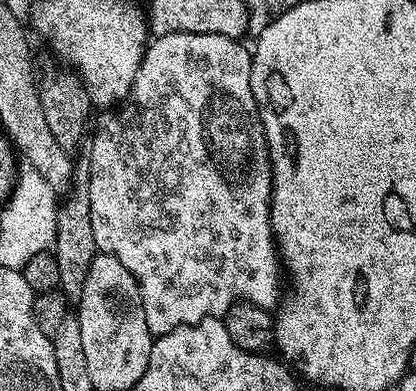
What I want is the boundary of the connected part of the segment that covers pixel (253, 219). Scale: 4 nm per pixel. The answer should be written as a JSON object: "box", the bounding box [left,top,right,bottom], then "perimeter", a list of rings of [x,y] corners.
{"box":[89,32,284,334],"perimeter":[[[176,32],[159,34],[147,45],[146,54],[136,74],[134,86],[126,106],[115,118],[110,118],[89,139],[90,155],[90,219],[92,236],[103,254],[116,256],[138,282],[140,296],[144,300],[144,320],[148,320],[151,334],[167,334],[181,326],[191,326],[205,318],[219,318],[235,304],[245,300],[262,310],[273,311],[284,298],[284,271],[282,259],[278,257],[278,246],[270,223],[270,201],[272,200],[272,164],[268,144],[264,136],[264,124],[252,96],[250,79],[251,51],[242,47],[236,38],[215,34],[193,34]]]}

